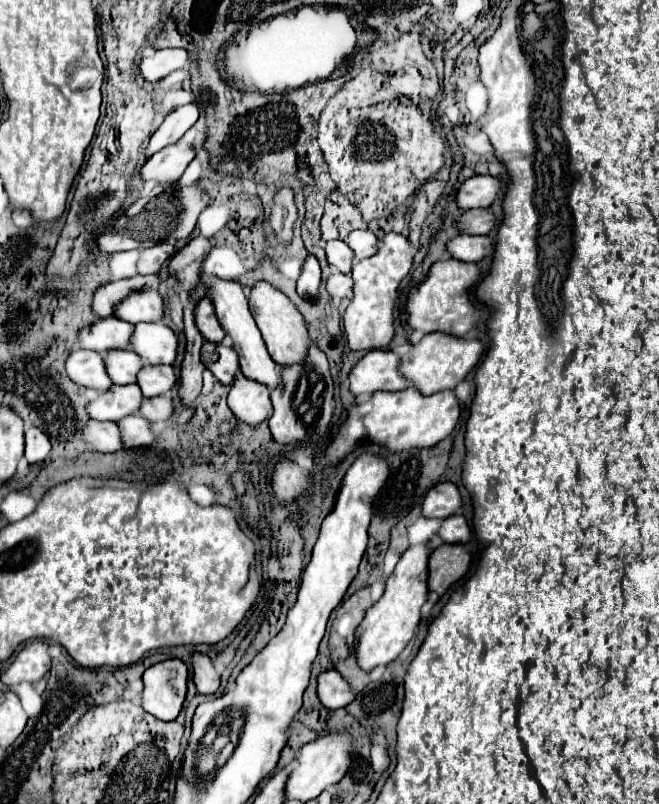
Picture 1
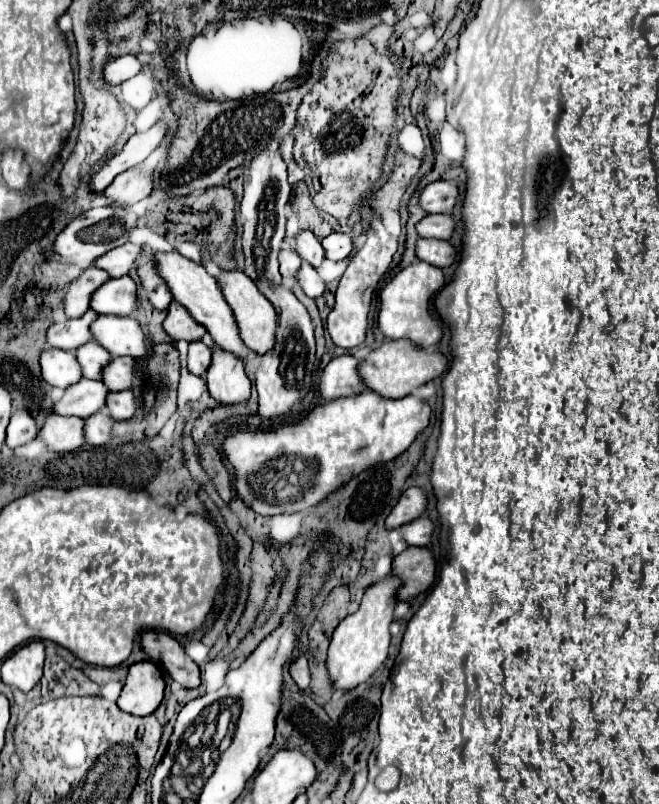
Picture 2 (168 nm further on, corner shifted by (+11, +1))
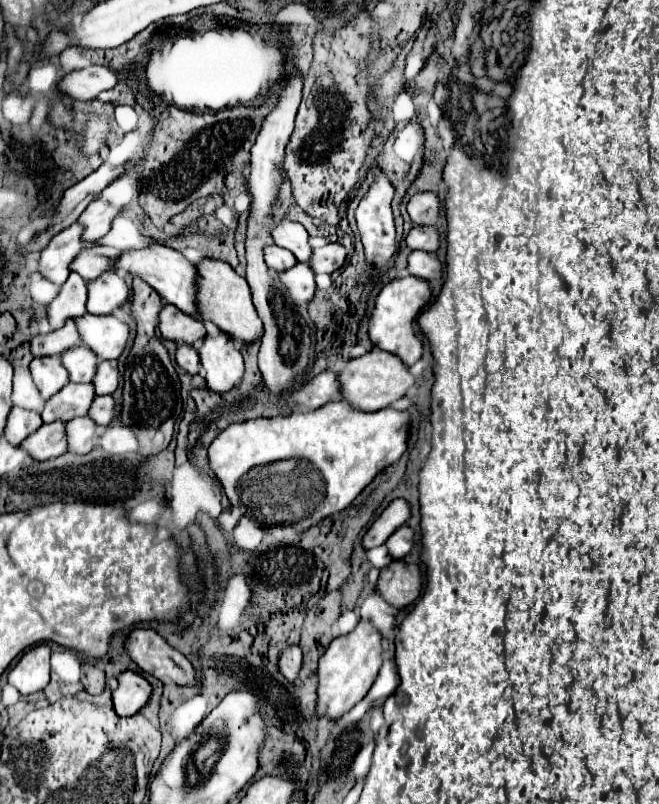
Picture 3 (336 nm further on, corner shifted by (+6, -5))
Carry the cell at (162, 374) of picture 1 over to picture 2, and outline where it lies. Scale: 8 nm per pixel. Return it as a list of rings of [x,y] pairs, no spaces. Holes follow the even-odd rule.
[[[121,356],[111,360],[111,364],[103,372],[103,382],[109,390],[119,392],[133,386],[133,378],[137,376],[137,362],[131,356]]]

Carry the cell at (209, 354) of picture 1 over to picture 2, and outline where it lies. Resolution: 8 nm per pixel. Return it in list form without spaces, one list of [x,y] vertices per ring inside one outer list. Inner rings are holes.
[[[201,340],[189,344],[189,354],[187,354],[187,368],[195,376],[203,376],[207,368],[211,366],[211,348],[207,348]]]

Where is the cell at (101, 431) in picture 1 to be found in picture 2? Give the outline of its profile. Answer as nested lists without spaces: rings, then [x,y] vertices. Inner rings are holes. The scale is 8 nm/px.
[[[51,414],[47,416],[45,426],[39,432],[39,438],[43,438],[53,452],[73,452],[75,448],[81,448],[83,442],[83,420],[75,416],[59,416]]]

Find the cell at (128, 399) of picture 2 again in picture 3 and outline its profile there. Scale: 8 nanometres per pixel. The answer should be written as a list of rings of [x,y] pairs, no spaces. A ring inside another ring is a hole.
[[[96,396],[88,416],[98,424],[98,426],[108,426],[110,420],[114,418],[114,400],[112,396]]]

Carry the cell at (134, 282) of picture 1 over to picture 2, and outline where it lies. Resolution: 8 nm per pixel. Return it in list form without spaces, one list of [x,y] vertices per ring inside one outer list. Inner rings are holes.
[[[89,268],[83,276],[79,276],[65,294],[67,318],[83,316],[83,312],[89,310],[89,302],[95,288],[99,288],[99,284],[105,284],[107,280],[111,280],[111,276],[107,276],[107,272],[103,272],[101,268]]]

